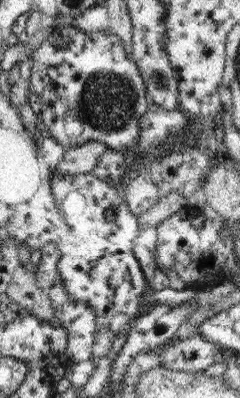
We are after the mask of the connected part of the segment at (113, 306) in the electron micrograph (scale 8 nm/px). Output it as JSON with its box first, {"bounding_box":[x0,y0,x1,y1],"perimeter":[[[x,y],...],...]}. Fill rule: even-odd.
{"bounding_box":[50,171,156,364],"perimeter":[[[89,171],[87,174],[65,174],[51,177],[50,186],[56,206],[68,225],[68,233],[57,245],[60,253],[59,263],[57,263],[59,275],[65,281],[69,295],[79,301],[89,301],[95,307],[99,323],[107,325],[96,337],[92,355],[94,363],[103,364],[105,356],[111,349],[111,341],[115,337],[115,333],[111,333],[111,331],[121,331],[123,327],[129,325],[129,321],[133,317],[141,315],[137,309],[143,301],[143,295],[147,293],[149,283],[156,281],[149,271],[141,269],[141,263],[137,263],[137,259],[133,257],[133,239],[137,237],[138,216],[127,209],[128,205],[120,196],[119,188],[99,179],[94,171]]]}

